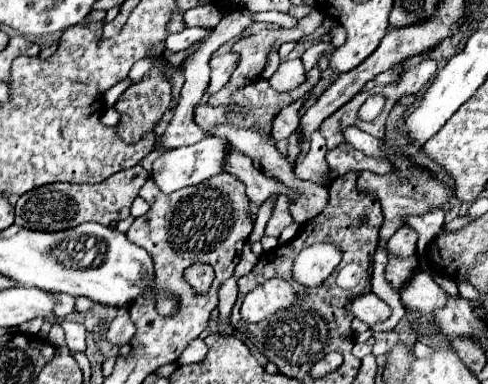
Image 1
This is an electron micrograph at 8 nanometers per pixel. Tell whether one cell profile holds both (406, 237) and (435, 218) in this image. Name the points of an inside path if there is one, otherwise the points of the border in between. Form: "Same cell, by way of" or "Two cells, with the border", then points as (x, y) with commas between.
Two cells, with the border (406, 224), (410, 225), (411, 227), (414, 227), (414, 230), (418, 231), (419, 240), (416, 244), (417, 253)

